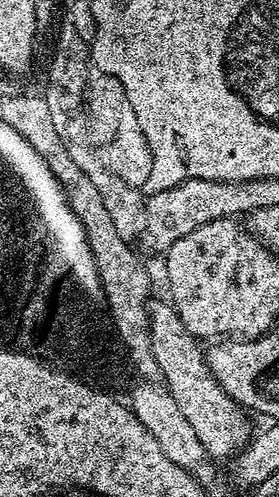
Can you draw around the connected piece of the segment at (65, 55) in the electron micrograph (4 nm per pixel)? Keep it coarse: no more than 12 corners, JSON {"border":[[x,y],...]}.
{"border":[[71,22],[54,38],[42,89],[58,138],[94,182],[123,240],[138,232],[141,189],[124,184],[87,139],[90,44]]}

